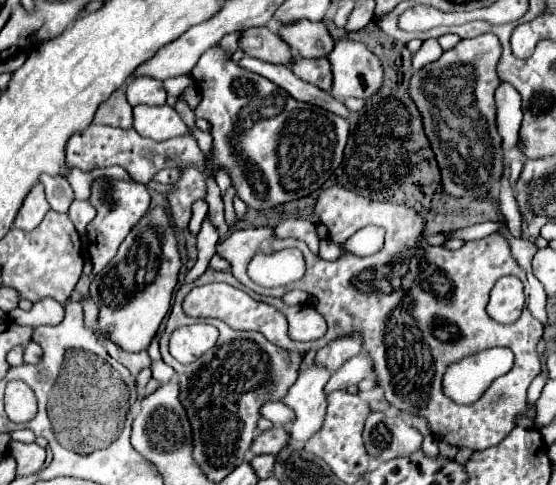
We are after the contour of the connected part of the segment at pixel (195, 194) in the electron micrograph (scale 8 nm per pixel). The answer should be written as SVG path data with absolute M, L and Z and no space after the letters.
M184 169L184 175L178 183L174 183L174 191L168 195L172 219L178 227L188 227L192 215L192 203L206 197L204 179L200 179L198 171Z

